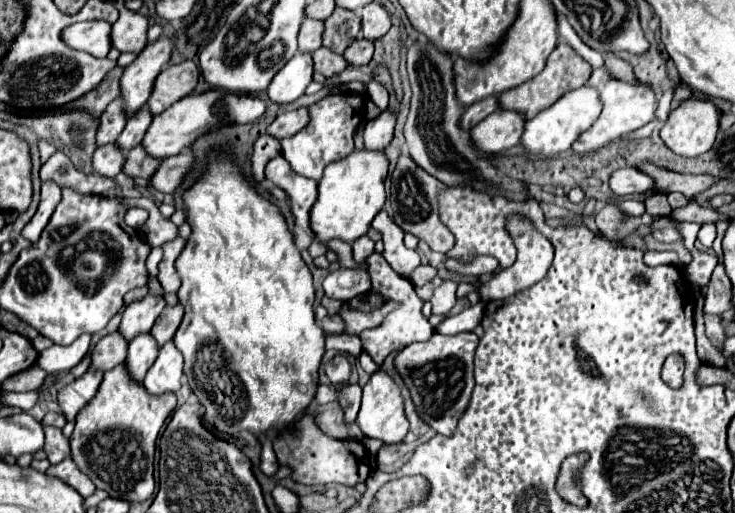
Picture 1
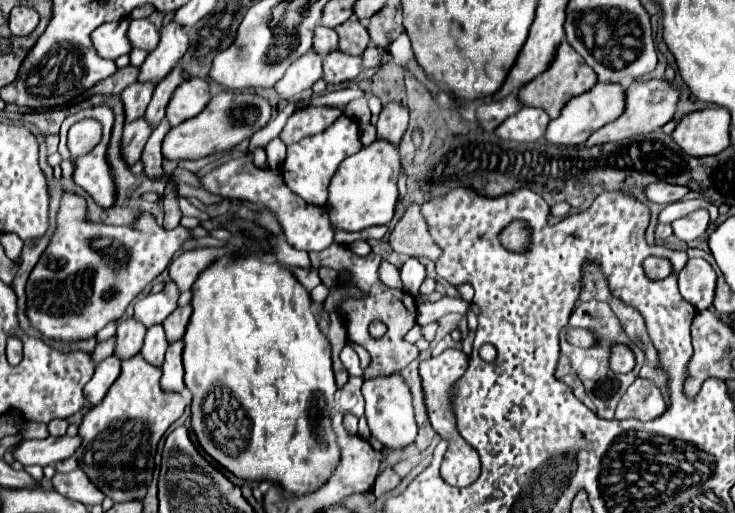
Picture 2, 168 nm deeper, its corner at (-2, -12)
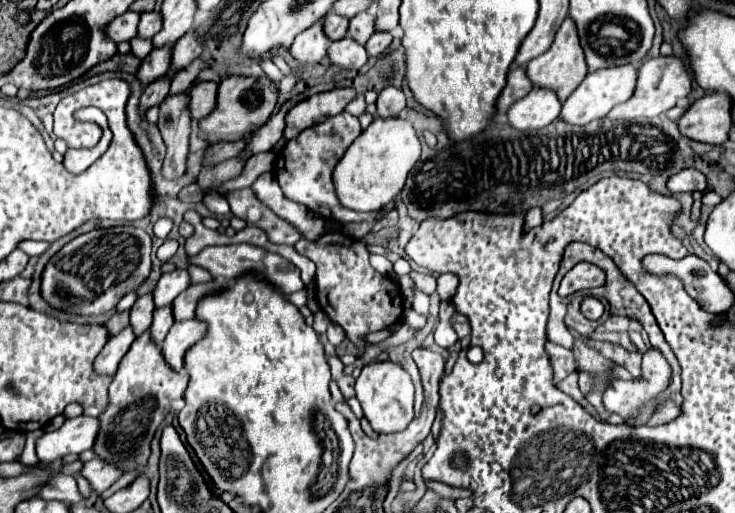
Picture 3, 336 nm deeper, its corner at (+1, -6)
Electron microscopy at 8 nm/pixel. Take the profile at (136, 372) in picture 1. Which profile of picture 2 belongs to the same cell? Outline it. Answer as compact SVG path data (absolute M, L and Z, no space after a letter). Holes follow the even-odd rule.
M155 324L147 330L147 336L145 336L145 342L143 342L143 358L153 364L153 366L161 366L163 364L163 356L165 356L165 350L167 350L169 342L165 340L165 330L161 324Z

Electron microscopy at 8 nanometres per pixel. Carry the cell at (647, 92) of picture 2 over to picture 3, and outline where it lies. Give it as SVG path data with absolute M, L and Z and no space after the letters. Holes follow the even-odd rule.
M658 56L654 60L646 60L638 68L638 80L636 80L636 90L634 90L632 98L628 102L612 108L608 118L612 118L612 120L632 120L632 118L642 118L642 116L654 118L658 114L674 108L680 98L688 96L690 86L692 86L692 78L686 72L682 60L678 60L674 56L670 56L670 58Z

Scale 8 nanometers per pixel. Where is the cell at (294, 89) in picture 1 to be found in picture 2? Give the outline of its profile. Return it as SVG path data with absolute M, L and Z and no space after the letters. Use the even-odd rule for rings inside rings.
M313 50L305 52L299 60L295 60L285 76L275 84L275 90L281 98L297 98L305 88L311 88L315 80L321 78L323 58Z

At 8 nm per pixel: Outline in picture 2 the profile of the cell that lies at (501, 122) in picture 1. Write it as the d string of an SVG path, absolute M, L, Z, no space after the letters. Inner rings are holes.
M523 106L515 116L509 116L495 134L503 140L515 140L515 142L537 142L545 136L549 116L541 108L529 108Z

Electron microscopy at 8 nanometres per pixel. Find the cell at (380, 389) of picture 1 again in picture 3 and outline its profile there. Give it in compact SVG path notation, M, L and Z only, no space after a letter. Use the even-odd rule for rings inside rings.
M370 362L356 378L356 398L368 418L370 426L378 434L400 432L414 420L414 386L410 374L394 362Z

